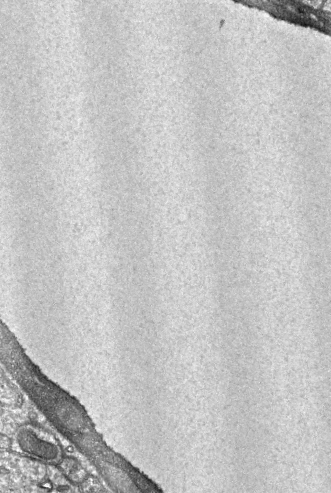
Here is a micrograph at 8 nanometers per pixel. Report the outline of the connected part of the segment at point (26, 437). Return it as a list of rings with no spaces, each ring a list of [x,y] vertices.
[[[34,424],[20,426],[10,437],[10,451],[40,462],[58,466],[64,454],[56,438]]]

